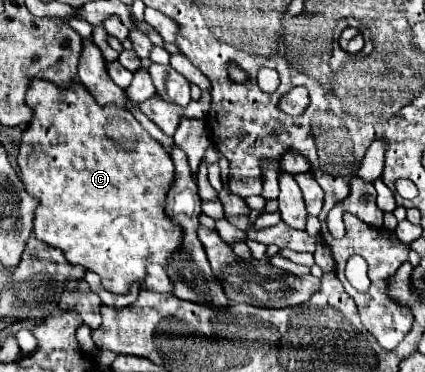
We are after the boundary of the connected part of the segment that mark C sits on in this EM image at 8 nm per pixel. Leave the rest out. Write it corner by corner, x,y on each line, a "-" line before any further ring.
37,79
31,83
25,101
33,111
33,119
23,131
17,163
27,193
39,201
33,227
35,237
61,249
69,263
97,273
101,285
111,293
125,295
133,283
143,285
147,265
167,265
171,253
183,243
183,231
165,213
167,193
175,181
169,153
127,109
99,107
79,81
59,91
53,83

